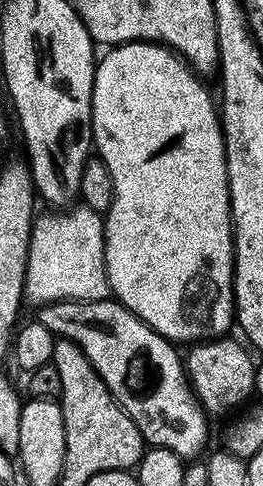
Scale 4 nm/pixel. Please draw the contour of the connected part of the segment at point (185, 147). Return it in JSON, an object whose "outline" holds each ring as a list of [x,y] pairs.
{"outline":[[[124,42],[120,46],[107,49],[106,55],[101,55],[100,61],[97,63],[94,72],[94,95],[92,96],[92,112],[90,113],[90,125],[92,127],[92,142],[96,147],[97,157],[100,158],[107,166],[114,185],[114,202],[111,204],[109,210],[104,214],[104,225],[106,228],[106,243],[104,244],[104,260],[106,261],[106,279],[110,282],[111,295],[123,305],[127,307],[132,313],[151,326],[160,336],[169,339],[174,344],[181,344],[180,342],[188,342],[187,344],[194,344],[203,336],[222,336],[227,333],[229,326],[233,327],[236,322],[236,311],[234,309],[234,228],[232,219],[230,217],[230,181],[226,175],[226,141],[222,139],[222,123],[220,121],[219,111],[216,109],[216,102],[210,99],[210,94],[206,91],[206,86],[201,77],[195,74],[173,50],[152,42]]]}

